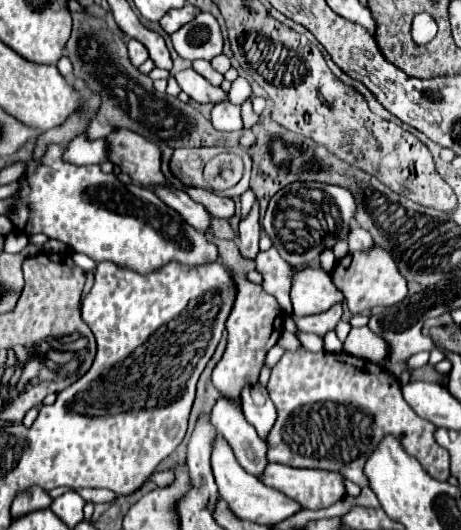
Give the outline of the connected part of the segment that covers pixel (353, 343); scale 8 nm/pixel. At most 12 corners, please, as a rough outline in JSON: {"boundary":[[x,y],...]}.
{"boundary":[[366,326],[352,328],[342,350],[376,364],[390,344]]}

